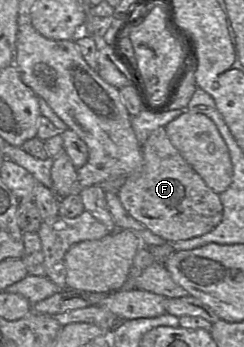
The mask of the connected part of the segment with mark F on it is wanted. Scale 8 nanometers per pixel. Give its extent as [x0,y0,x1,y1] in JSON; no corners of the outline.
[117,127,223,242]

